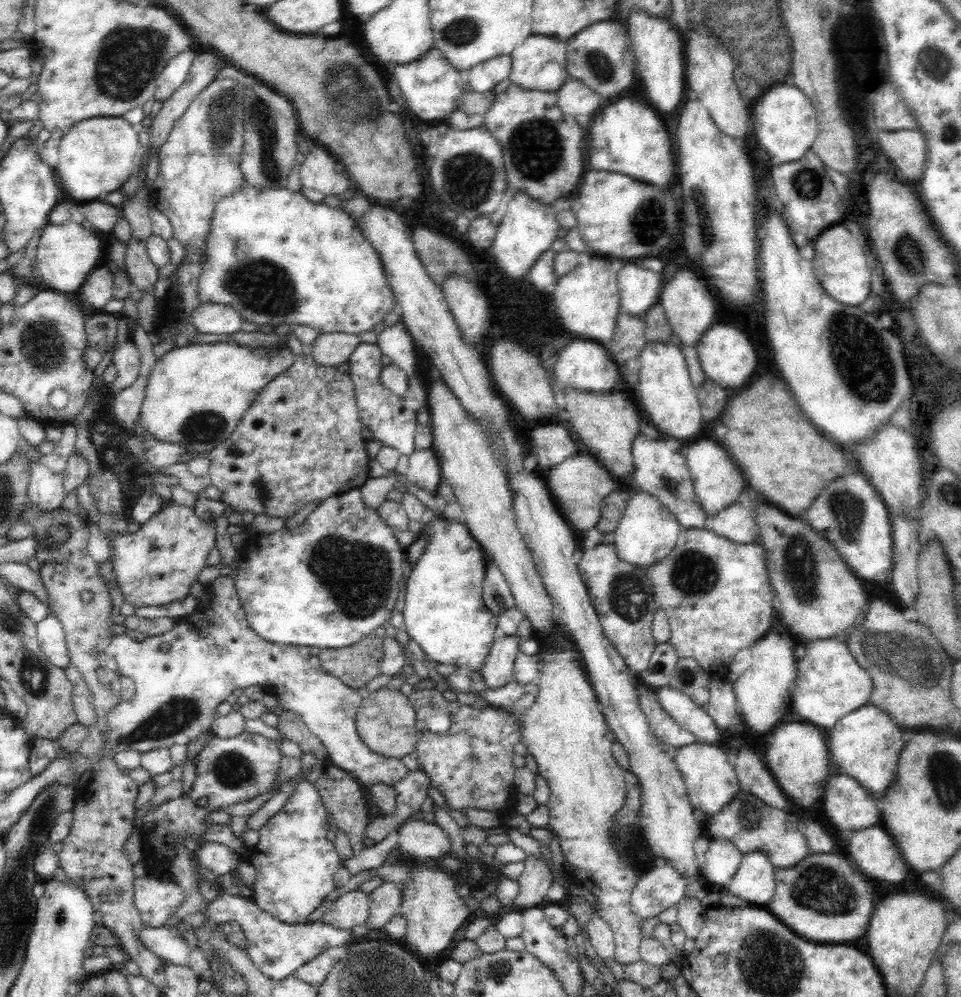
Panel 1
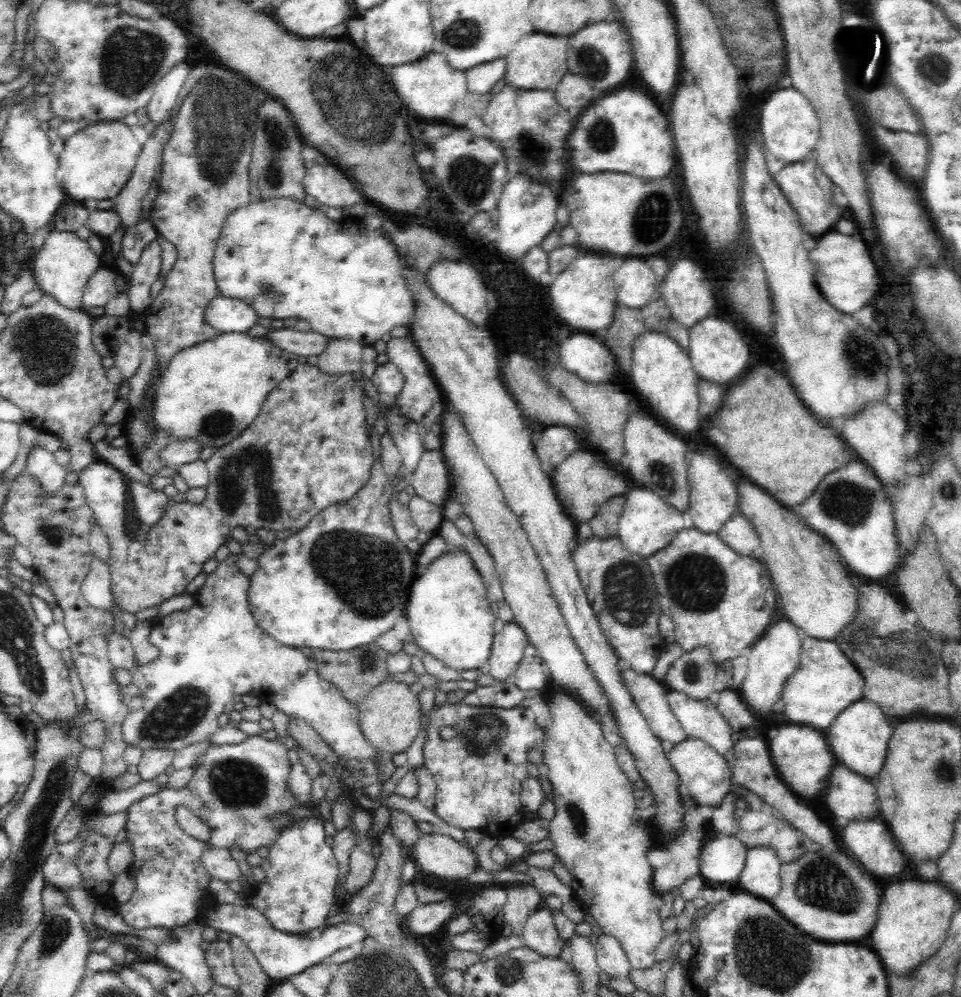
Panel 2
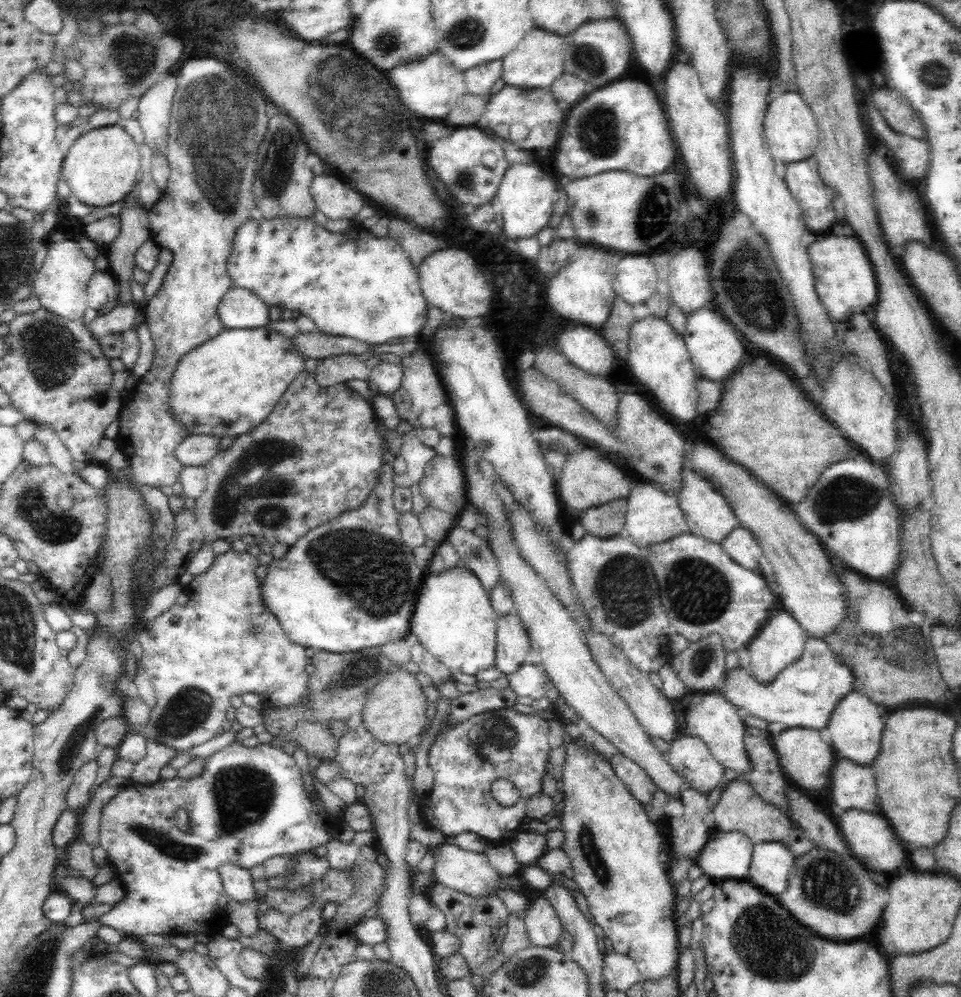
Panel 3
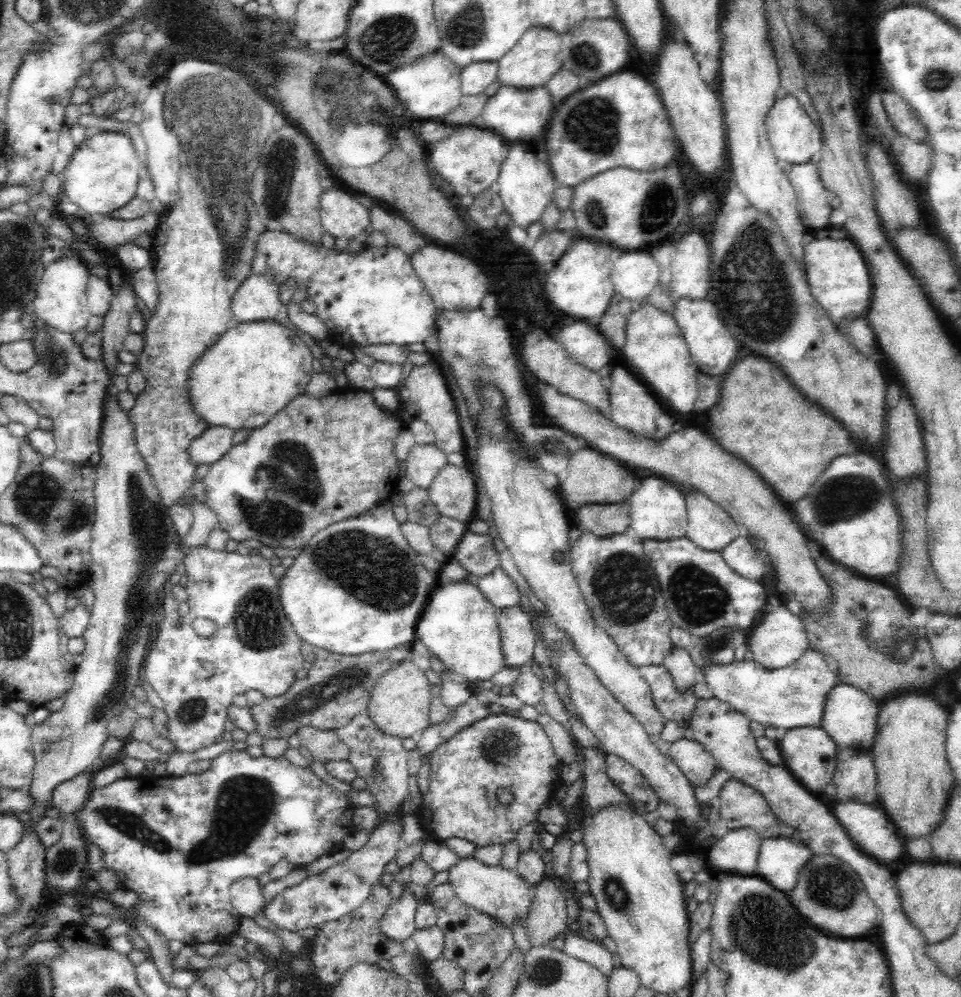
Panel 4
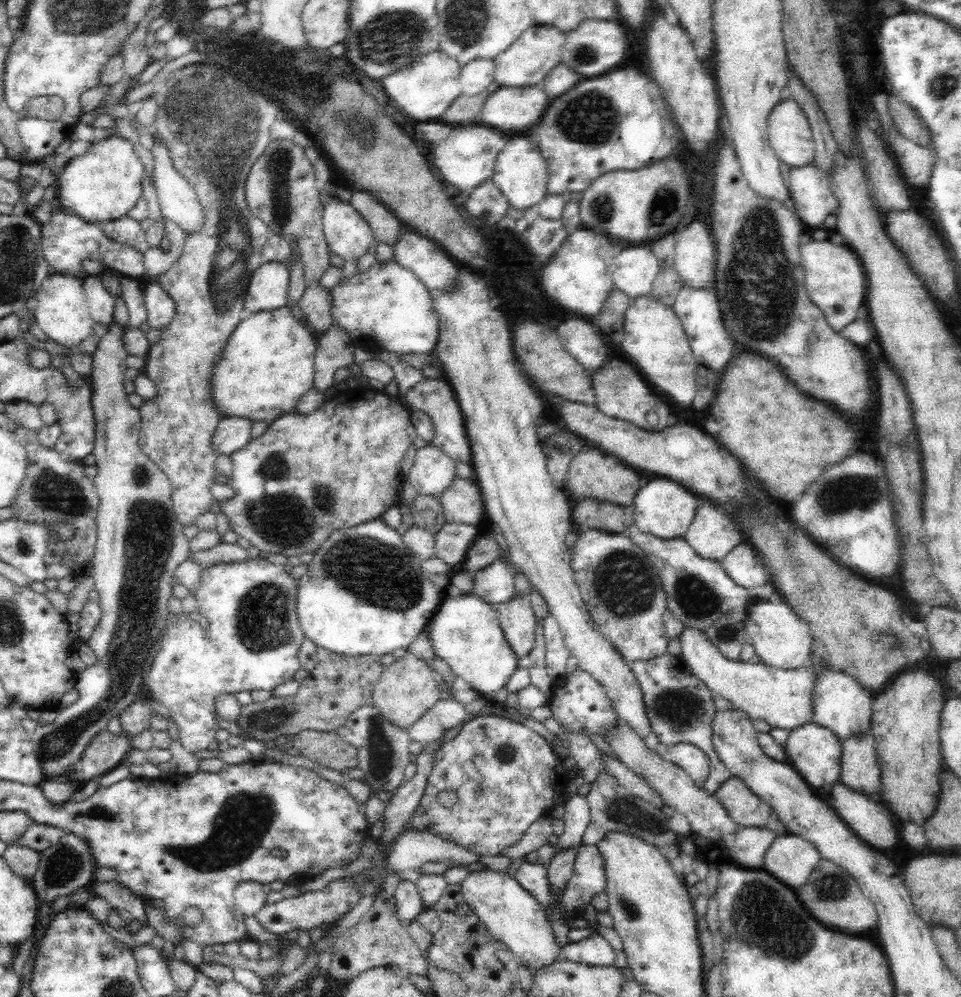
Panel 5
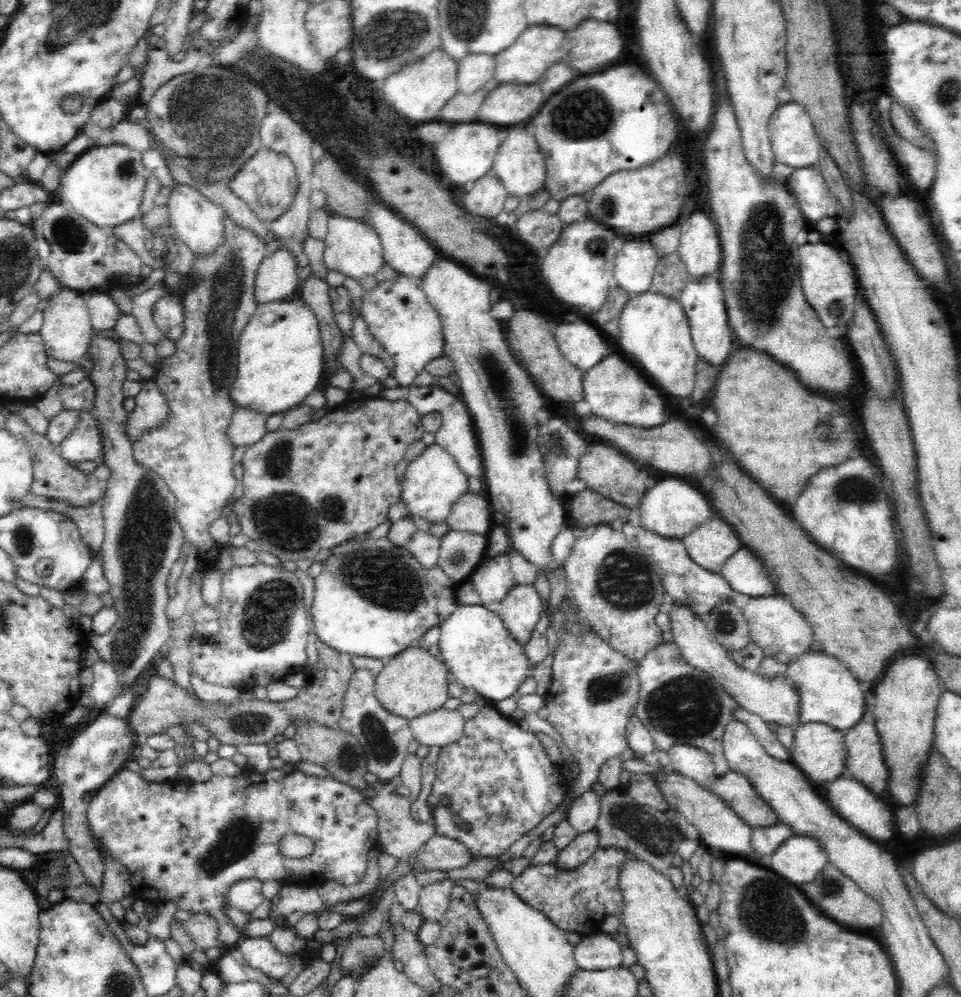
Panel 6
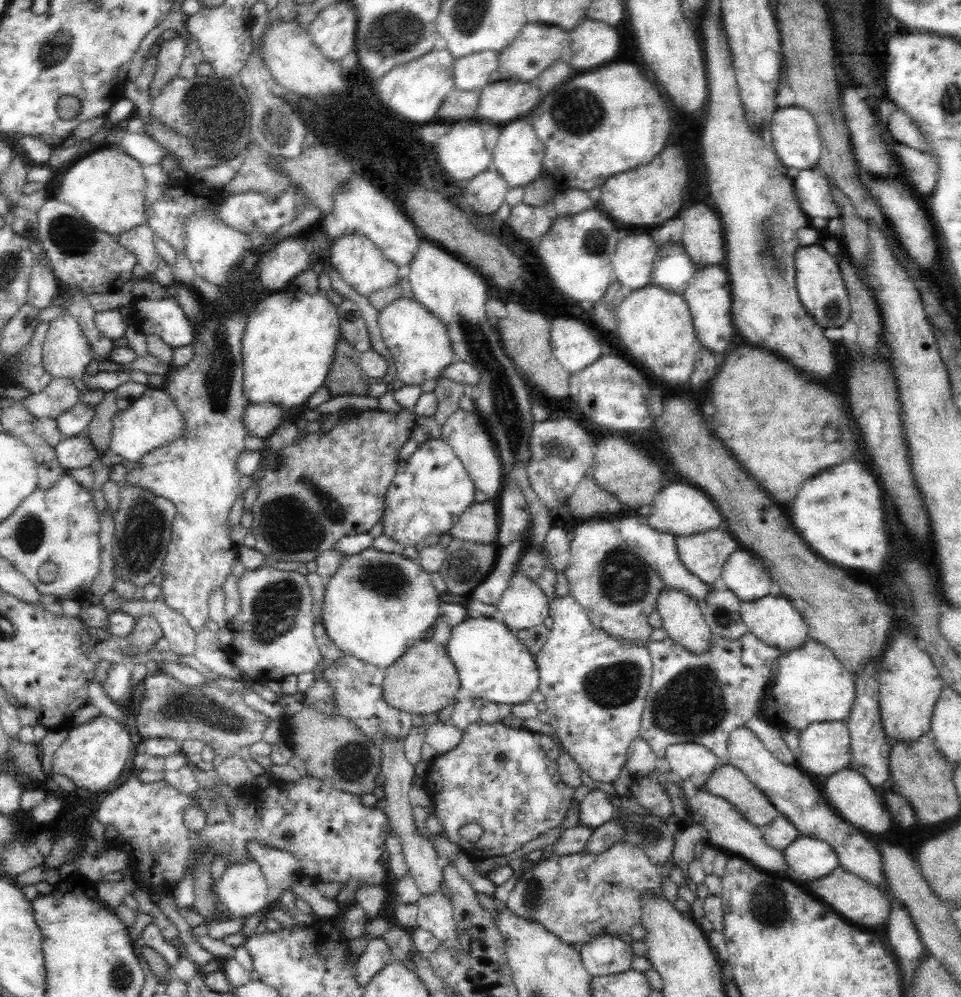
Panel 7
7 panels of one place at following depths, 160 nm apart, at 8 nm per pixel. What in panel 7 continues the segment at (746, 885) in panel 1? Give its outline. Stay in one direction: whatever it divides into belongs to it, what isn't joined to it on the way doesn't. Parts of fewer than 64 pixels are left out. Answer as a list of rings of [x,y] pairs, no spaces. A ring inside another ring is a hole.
[[[800,835],[783,853],[787,862],[787,874],[796,880],[822,878],[840,866],[834,848],[816,837]]]

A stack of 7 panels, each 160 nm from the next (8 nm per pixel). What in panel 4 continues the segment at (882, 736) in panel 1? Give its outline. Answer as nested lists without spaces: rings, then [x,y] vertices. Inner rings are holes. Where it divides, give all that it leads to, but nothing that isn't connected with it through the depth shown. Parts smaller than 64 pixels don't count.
[[[838,682],[826,694],[821,727],[830,734],[838,747],[871,748],[876,738],[878,710],[879,702],[868,693],[856,686]]]

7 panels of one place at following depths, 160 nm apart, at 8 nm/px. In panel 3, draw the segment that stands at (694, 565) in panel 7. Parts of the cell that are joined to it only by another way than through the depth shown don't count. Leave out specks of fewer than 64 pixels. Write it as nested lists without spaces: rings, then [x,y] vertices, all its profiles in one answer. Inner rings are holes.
[[[692,472],[684,473],[684,483],[679,495],[679,505],[683,510],[688,525],[688,532],[704,538],[713,544],[721,544],[728,534],[739,526],[738,519],[718,489],[708,480]]]

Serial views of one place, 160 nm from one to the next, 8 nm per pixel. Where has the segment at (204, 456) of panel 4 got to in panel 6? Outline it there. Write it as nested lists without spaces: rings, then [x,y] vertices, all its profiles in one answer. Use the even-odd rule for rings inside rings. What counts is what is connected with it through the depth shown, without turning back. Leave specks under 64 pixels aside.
[[[237,406],[234,410],[232,424],[228,428],[228,437],[236,447],[248,445],[250,447],[268,434],[268,415],[261,414],[244,406]]]

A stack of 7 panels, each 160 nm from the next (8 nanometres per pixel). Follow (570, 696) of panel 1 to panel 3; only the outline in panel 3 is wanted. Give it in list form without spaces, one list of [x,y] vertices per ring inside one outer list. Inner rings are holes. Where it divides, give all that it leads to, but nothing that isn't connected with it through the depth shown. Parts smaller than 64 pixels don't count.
[[[576,739],[565,743],[566,761],[562,770],[560,787],[564,800],[559,807],[560,833],[565,837],[561,848],[572,860],[574,881],[584,894],[596,925],[602,927],[605,936],[612,941],[614,951],[630,958],[638,967],[640,981],[657,981],[676,974],[679,960],[679,922],[676,916],[677,888],[669,875],[669,864],[660,861],[667,839],[658,832],[642,807],[616,777],[609,759],[596,751],[586,751]]]

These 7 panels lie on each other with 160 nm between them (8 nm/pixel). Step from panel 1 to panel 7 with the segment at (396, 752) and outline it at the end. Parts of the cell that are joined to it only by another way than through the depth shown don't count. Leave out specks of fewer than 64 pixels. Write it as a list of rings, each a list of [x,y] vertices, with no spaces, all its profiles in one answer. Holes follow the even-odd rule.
[[[432,639],[416,641],[392,666],[385,669],[385,701],[410,714],[432,714],[446,708],[456,700],[459,688],[459,674],[446,647]]]

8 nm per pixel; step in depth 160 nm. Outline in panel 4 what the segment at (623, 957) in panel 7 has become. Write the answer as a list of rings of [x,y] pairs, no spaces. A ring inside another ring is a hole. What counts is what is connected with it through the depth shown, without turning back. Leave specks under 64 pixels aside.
[[[566,930],[565,934],[566,944],[563,952],[567,956],[577,960],[592,962],[602,974],[608,977],[611,975],[611,972],[615,969],[612,964],[613,955],[608,952],[602,942],[594,942],[586,938],[574,936],[573,931]]]

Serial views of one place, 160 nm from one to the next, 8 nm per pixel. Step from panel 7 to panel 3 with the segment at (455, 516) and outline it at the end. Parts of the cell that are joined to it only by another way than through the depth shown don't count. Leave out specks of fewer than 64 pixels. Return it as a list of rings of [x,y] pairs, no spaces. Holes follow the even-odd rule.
[[[415,430],[403,434],[401,456],[407,463],[407,474],[413,484],[420,484],[428,464],[432,462],[437,453],[430,446],[425,446],[415,434]]]

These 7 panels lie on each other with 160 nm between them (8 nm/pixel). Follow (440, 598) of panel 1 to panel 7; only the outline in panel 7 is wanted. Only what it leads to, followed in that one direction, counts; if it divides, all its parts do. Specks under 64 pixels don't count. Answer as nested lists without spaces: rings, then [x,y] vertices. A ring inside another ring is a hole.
[[[468,617],[452,627],[452,636],[445,646],[457,668],[461,687],[474,695],[496,704],[520,704],[539,691],[539,670],[535,655],[516,637],[501,619]]]

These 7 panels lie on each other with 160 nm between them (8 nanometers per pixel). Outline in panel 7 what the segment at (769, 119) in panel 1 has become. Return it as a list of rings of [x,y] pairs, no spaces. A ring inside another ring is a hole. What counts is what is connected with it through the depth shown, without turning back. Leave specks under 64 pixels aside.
[[[794,105],[776,109],[771,135],[783,168],[804,170],[818,165],[822,143],[817,124],[806,109]]]

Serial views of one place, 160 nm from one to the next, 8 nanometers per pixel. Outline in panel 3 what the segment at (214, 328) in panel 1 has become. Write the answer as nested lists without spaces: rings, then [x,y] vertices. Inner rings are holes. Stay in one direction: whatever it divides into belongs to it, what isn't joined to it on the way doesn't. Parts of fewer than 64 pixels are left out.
[[[233,286],[222,297],[218,308],[226,329],[256,329],[273,322],[271,306],[255,292],[241,286]]]

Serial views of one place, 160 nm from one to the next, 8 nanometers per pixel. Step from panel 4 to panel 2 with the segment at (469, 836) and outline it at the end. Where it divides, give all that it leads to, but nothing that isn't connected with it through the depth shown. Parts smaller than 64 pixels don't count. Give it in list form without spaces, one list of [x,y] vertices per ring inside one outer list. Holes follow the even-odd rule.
[[[458,700],[449,701],[443,707],[435,707],[430,713],[426,742],[423,746],[425,767],[432,773],[437,784],[434,810],[438,818],[463,831],[478,829],[484,835],[500,839],[511,836],[523,822],[525,813],[520,793],[522,781],[530,777],[528,773],[528,752],[541,747],[545,742],[545,732],[536,723],[536,716],[526,707],[500,708],[497,706],[468,706]],[[442,727],[452,728],[456,734],[445,740],[440,736]]]

